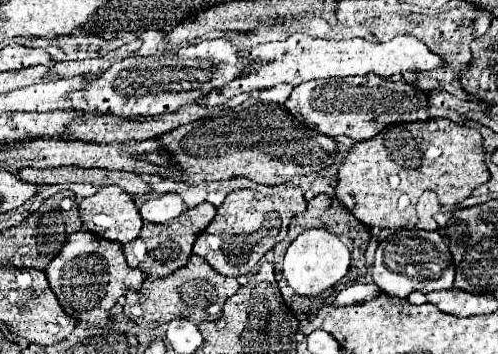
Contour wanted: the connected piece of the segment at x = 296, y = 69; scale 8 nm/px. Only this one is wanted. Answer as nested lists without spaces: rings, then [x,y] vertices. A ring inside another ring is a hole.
[[[303,32],[291,34],[283,42],[269,42],[269,44],[259,44],[255,50],[251,50],[249,60],[253,64],[253,72],[247,76],[235,78],[231,84],[211,90],[211,94],[205,96],[203,104],[215,106],[215,104],[225,104],[227,100],[243,94],[243,92],[253,92],[253,90],[265,90],[281,82],[291,82],[295,78],[301,80],[315,80],[315,78],[329,78],[329,76],[365,76],[369,72],[379,74],[383,78],[403,76],[407,70],[433,70],[443,64],[443,58],[431,52],[421,40],[415,36],[395,36],[389,42],[369,42],[365,38],[353,38],[353,40],[325,40],[325,38],[315,38]]]

